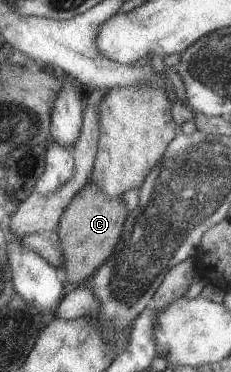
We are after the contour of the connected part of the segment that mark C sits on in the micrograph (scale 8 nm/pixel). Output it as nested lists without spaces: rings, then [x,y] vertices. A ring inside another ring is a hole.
[[[93,183],[86,185],[69,201],[57,223],[57,237],[61,245],[60,272],[69,284],[83,286],[88,278],[115,251],[128,211],[121,198],[107,198]]]

